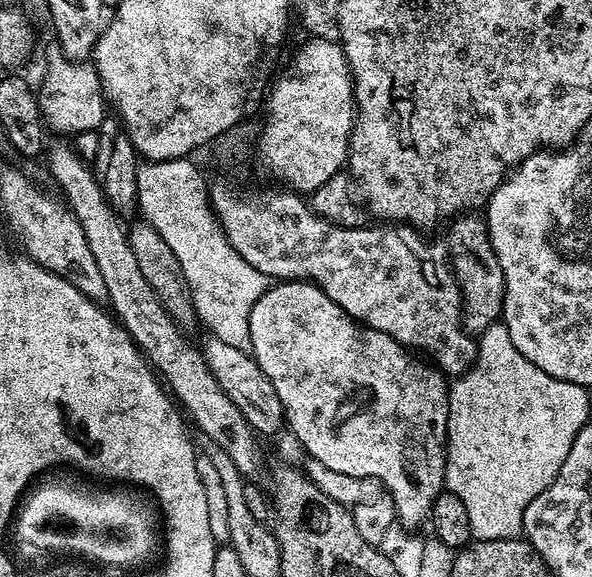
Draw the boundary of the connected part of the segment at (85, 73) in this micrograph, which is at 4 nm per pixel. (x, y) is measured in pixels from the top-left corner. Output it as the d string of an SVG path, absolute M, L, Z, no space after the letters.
M52 41L48 47L46 71L42 85L39 84L38 94L43 122L58 133L73 135L97 130L108 113L98 70L93 64L68 60L62 46L56 41Z

